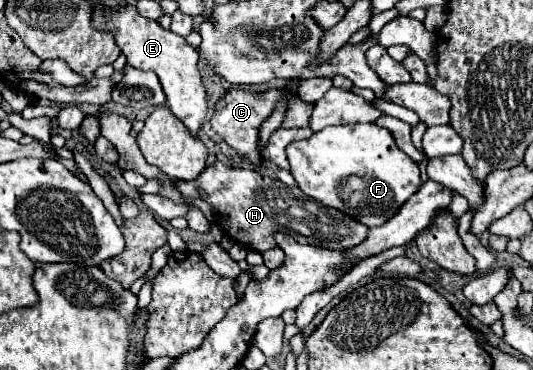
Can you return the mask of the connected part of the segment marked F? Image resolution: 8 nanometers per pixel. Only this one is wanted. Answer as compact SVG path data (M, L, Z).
M344 124L344 126L330 126L322 132L314 132L308 140L292 142L290 148L286 148L288 162L290 162L290 174L296 178L298 188L322 202L328 208L340 210L360 224L368 228L382 226L386 220L390 220L400 206L418 192L422 186L420 180L420 168L410 160L394 142L394 136L388 132L388 128L382 128L378 124Z

